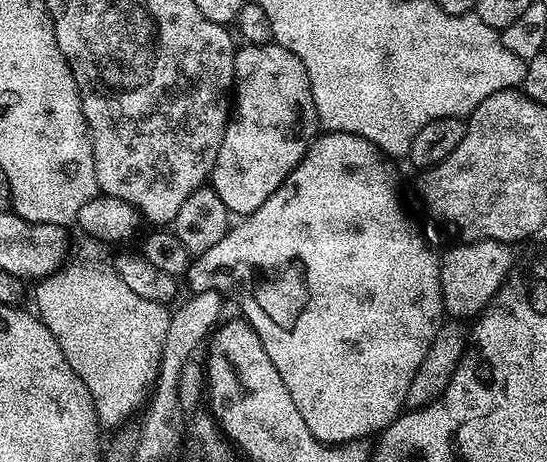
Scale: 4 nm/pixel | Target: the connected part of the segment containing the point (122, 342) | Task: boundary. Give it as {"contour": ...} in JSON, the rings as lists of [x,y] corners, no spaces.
{"contour":[[[73,263],[60,268],[39,280],[40,311],[38,318],[45,323],[62,349],[62,357],[70,361],[70,369],[82,377],[82,385],[92,395],[98,419],[105,422],[106,428],[116,429],[123,419],[128,419],[136,411],[136,406],[145,402],[150,384],[155,382],[160,369],[162,345],[166,345],[166,328],[170,325],[172,311],[158,301],[146,301],[122,281],[115,266],[104,263]]]}

